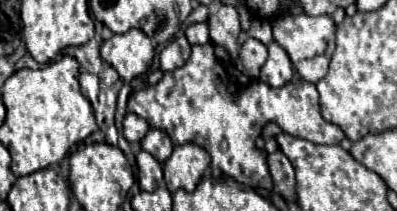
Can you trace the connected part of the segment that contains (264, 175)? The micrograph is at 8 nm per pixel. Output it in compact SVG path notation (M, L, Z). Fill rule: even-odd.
M212 43L194 45L190 61L184 67L164 73L158 85L144 87L128 99L128 111L146 119L150 127L166 131L174 143L194 143L212 157L214 179L234 179L254 189L272 189L272 177L266 163L266 151L256 147L256 137L268 121L280 125L288 135L308 139L312 143L334 145L344 139L338 125L322 119L320 95L316 85L294 79L284 87L270 87L254 81L250 87L234 87L224 67L214 57Z

